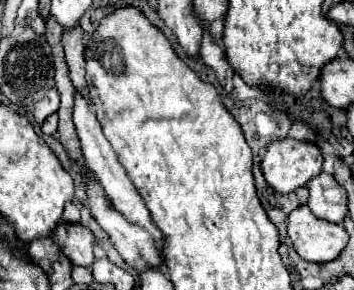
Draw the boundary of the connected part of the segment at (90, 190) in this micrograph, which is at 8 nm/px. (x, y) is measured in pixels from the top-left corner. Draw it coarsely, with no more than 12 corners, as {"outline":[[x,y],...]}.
{"outline":[[85,179],[89,211],[135,271],[161,267],[153,235],[111,207]]}

